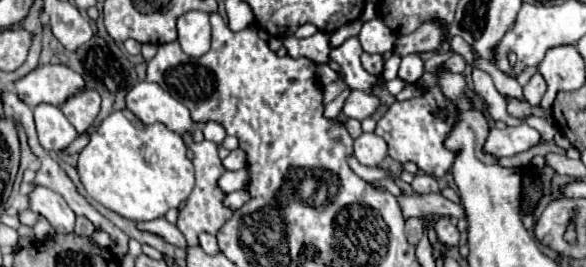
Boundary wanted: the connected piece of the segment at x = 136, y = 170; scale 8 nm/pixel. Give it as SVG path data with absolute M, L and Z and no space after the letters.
M119 110L109 114L99 128L91 134L89 144L79 154L77 164L79 178L87 190L87 194L107 206L109 210L117 212L123 218L141 222L141 220L155 220L167 214L167 210L177 208L185 202L193 190L195 176L193 176L193 162L187 158L187 144L185 140L171 132L165 124L143 124L133 112Z

